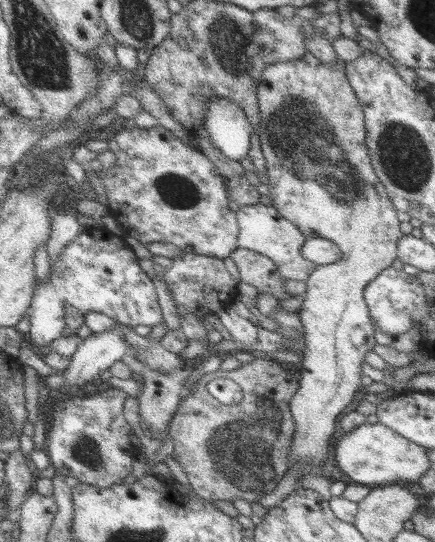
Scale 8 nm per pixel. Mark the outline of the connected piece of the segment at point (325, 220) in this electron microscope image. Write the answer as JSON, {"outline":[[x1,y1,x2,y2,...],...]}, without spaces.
{"outline":[[305,52,300,58,294,60,287,60,286,62,279,62,268,65,260,75,257,84,257,107,259,110,258,121,258,136,262,156,264,157,264,166,266,168,266,182,273,209,282,217,288,220,299,232,305,237,319,237,320,239,332,242,334,246,338,247,340,252,340,259,338,261,328,264,326,266,318,266,312,270,308,279,304,282,305,292,304,300,302,300,301,308,296,312,298,320,301,322,301,331,303,332,304,346,301,349,300,363,298,365,298,373,300,373,300,381,297,382,298,387,296,392,289,400,289,411,293,420,293,436,289,444,289,452,287,452,287,466,290,468,294,462,312,462,318,464,319,468,327,471,331,455,331,445,333,443,334,422,340,416,340,412,352,402,352,396,360,390,361,381,360,376,362,360,364,355,374,346,374,331,373,326,370,324,368,318,368,310,363,300,364,287,369,284,372,278,375,278,382,270,388,268,394,261,396,255,396,242,403,236,399,230,400,222,396,219,396,210,392,206,384,187,380,180,377,179,376,173,372,170,370,159,368,156,368,149,364,144,365,128,363,123,363,114,358,104,356,95,353,94,352,87,349,86,348,79,342,71,342,67,336,65,331,67,320,62,309,53]]}

